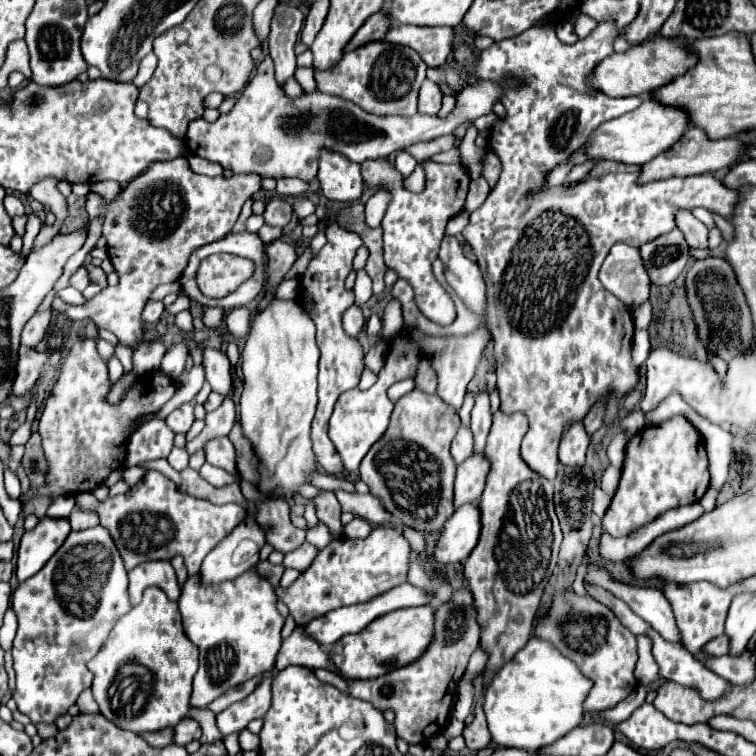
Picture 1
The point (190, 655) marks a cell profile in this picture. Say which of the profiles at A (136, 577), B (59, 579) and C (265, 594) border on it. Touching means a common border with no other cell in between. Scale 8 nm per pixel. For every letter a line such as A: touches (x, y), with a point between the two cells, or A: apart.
A: touches (156, 587)
B: touches (101, 645)
C: touches (194, 645)

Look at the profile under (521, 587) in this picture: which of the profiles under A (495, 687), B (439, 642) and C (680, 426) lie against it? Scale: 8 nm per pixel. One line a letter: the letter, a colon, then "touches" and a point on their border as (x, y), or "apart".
A: touches (492, 676)
B: touches (477, 614)
C: apart

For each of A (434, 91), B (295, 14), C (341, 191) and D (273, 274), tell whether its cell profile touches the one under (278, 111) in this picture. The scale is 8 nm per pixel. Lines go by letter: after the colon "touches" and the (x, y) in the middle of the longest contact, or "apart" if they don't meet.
A: touches (427, 114)
B: touches (274, 71)
C: touches (339, 154)
D: apart

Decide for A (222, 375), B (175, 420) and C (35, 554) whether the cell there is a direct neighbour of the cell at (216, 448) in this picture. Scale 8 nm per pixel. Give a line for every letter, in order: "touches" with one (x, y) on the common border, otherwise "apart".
A: apart
B: apart
C: apart

